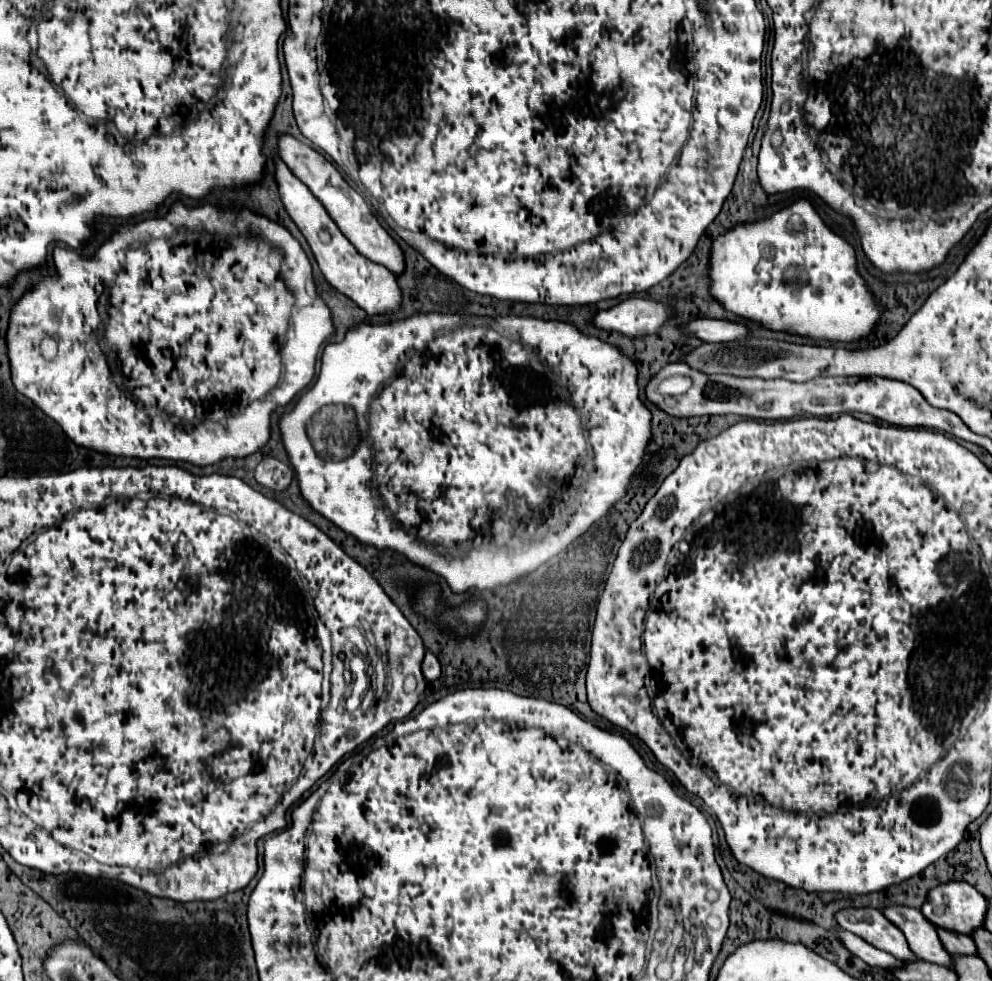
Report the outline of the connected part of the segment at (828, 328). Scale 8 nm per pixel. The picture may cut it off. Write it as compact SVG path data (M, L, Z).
M797 200L793 206L767 220L739 226L715 238L709 276L713 280L711 296L729 312L747 320L757 320L773 330L789 330L819 340L853 342L867 336L881 314L881 308L873 304L865 282L855 270L853 246L835 236L807 200Z

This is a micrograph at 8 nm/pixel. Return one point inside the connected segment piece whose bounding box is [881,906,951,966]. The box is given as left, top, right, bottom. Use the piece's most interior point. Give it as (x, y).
(921, 936)

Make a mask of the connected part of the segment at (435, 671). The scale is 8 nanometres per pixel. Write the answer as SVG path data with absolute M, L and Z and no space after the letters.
M427 652L425 658L423 658L423 676L425 676L425 680L437 680L439 672L441 672L441 664L439 664L437 656Z

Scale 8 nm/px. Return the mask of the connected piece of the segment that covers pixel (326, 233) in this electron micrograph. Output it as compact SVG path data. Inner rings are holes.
M277 162L277 182L279 182L279 192L283 198L283 204L301 230L301 234L307 238L313 256L325 276L325 280L339 290L341 294L349 296L357 306L369 312L369 316L391 312L399 308L399 286L395 284L395 274L387 272L385 266L371 262L363 254L357 252L357 248L349 242L349 238L339 230L339 226L333 224L333 218L327 214L323 204L309 192L309 188L303 186L301 180L297 180L291 170L283 164Z

